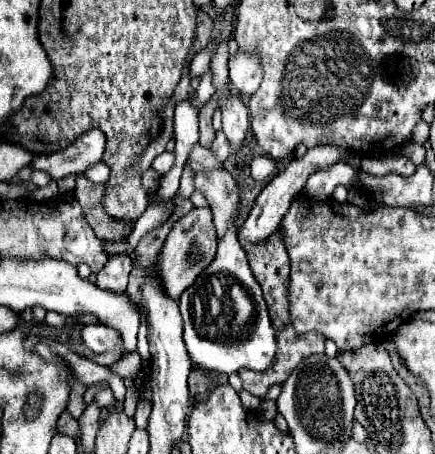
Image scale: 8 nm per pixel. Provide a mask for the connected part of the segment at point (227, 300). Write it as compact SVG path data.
M231 227L227 237L219 241L217 255L203 271L201 279L205 279L205 283L195 281L195 285L185 289L179 299L185 323L183 339L193 365L227 375L237 373L243 367L265 371L275 361L275 327L271 323L267 303L261 299L261 287L255 285L255 277L247 263L247 253L239 245L235 227Z

